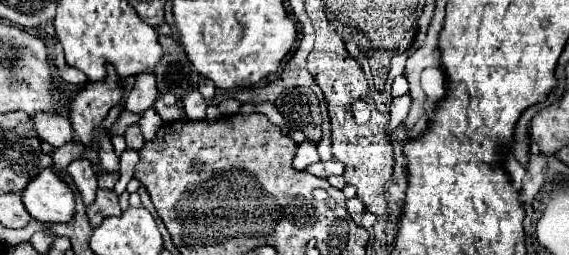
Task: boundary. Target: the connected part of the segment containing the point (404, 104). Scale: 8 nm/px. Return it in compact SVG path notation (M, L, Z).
M411 95L393 97L393 103L391 103L391 119L387 123L387 131L389 129L397 129L405 121L405 117L407 117L407 113L411 109L411 103L413 103Z

